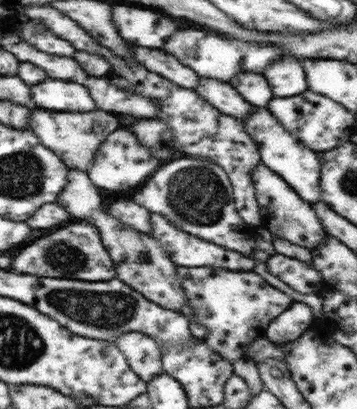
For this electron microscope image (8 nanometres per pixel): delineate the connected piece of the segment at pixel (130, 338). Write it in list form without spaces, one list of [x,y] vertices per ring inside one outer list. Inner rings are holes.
[[[134,331],[120,336],[116,341],[142,379],[150,382],[164,373],[161,348],[152,336]]]

